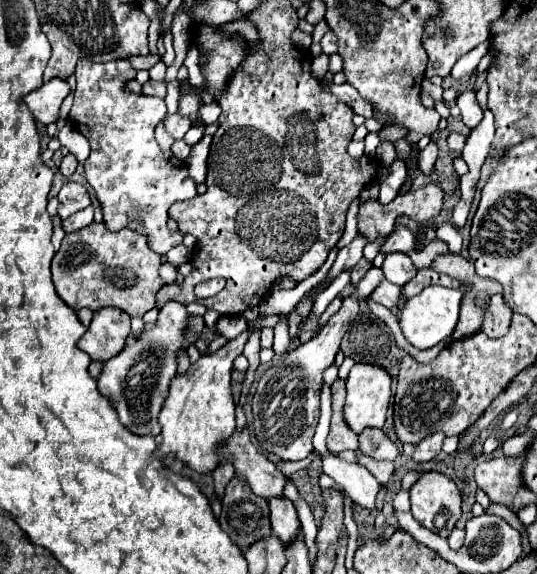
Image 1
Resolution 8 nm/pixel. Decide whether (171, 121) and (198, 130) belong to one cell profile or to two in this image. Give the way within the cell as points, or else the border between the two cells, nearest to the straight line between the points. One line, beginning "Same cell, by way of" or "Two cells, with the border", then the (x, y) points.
Two cells, with the border (183, 140), (184, 135), (190, 130), (190, 127), (193, 127), (193, 125)

